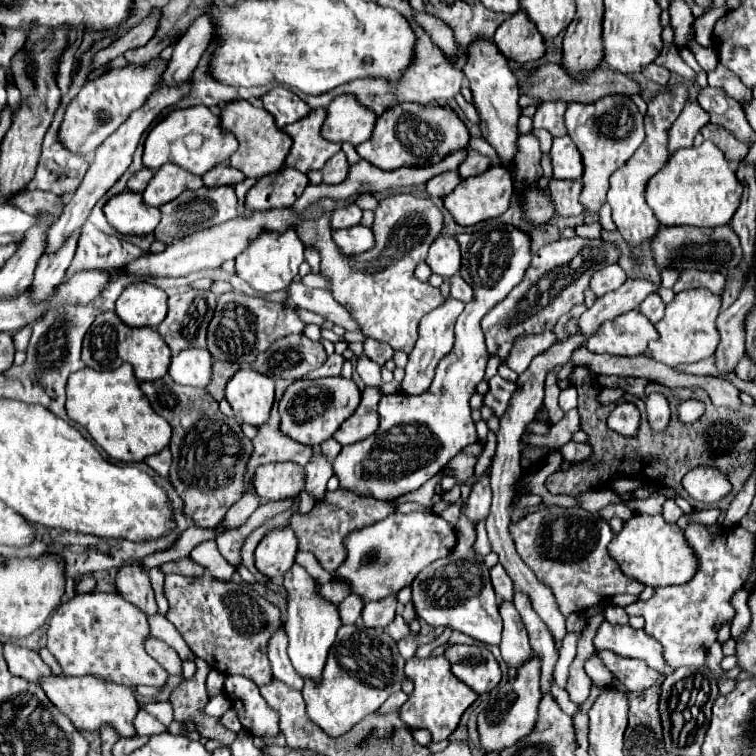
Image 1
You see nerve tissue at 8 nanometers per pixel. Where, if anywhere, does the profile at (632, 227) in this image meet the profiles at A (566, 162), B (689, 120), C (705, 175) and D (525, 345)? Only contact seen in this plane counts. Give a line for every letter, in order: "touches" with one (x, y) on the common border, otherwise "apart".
A: apart
B: touches (672, 125)
C: touches (646, 187)
D: apart

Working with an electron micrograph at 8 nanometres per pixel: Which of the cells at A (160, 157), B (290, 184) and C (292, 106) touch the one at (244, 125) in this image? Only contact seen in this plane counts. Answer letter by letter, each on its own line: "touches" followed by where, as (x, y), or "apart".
A: touches (232, 134)
B: touches (270, 173)
C: touches (274, 118)

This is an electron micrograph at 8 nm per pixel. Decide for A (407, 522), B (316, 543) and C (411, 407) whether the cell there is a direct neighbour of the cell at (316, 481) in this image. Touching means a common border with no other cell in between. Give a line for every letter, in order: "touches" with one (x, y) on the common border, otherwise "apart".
A: apart
B: touches (321, 498)
C: touches (333, 468)

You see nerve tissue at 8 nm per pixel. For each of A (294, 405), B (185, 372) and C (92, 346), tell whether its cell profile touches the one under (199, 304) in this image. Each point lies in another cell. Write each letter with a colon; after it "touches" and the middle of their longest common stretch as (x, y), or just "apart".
A: apart
B: touches (188, 349)
C: touches (163, 340)

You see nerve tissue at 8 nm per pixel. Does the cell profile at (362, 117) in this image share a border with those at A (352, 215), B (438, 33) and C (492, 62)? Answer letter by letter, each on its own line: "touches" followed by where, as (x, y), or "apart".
A: apart
B: apart
C: apart

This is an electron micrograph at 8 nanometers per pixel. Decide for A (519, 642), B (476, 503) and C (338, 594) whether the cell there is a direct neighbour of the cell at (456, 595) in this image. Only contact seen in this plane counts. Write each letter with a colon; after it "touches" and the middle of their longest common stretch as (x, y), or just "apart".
A: touches (502, 622)
B: touches (468, 497)
C: apart

